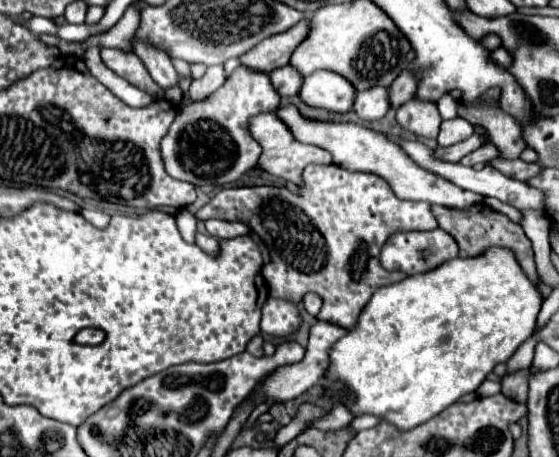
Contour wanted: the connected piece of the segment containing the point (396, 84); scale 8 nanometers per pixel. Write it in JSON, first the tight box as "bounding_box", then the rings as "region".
{"bounding_box":[390,68,418,108],"region":[[[404,68],[390,86],[390,102],[392,102],[392,106],[396,108],[396,106],[412,100],[416,88],[418,88],[418,76],[412,70]]]}

